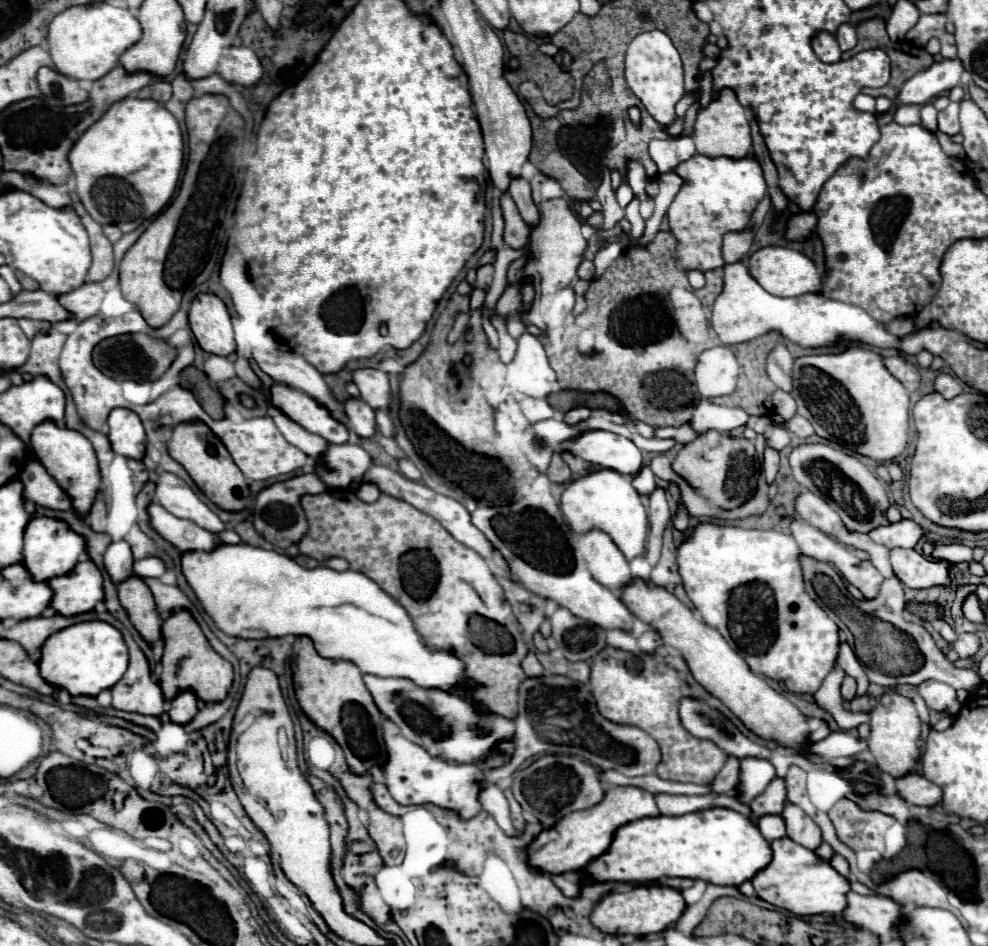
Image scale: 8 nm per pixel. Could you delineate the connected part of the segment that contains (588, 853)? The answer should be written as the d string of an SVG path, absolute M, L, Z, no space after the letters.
M618 786L618 788L606 790L604 800L596 804L596 808L588 808L584 812L572 812L572 816L564 816L564 820L558 820L550 830L544 830L528 848L530 864L548 874L562 874L568 870L580 872L592 860L600 858L610 850L614 832L620 826L646 816L658 816L658 814L660 812L654 802L654 794L642 788Z

